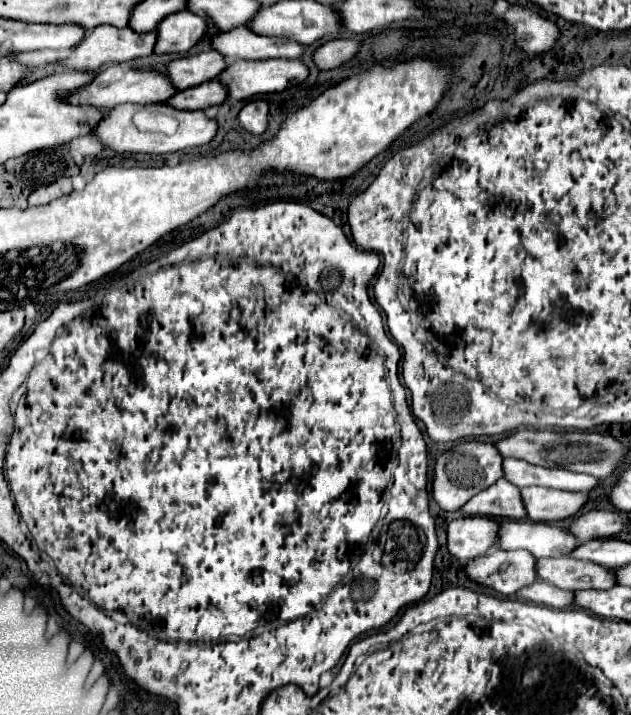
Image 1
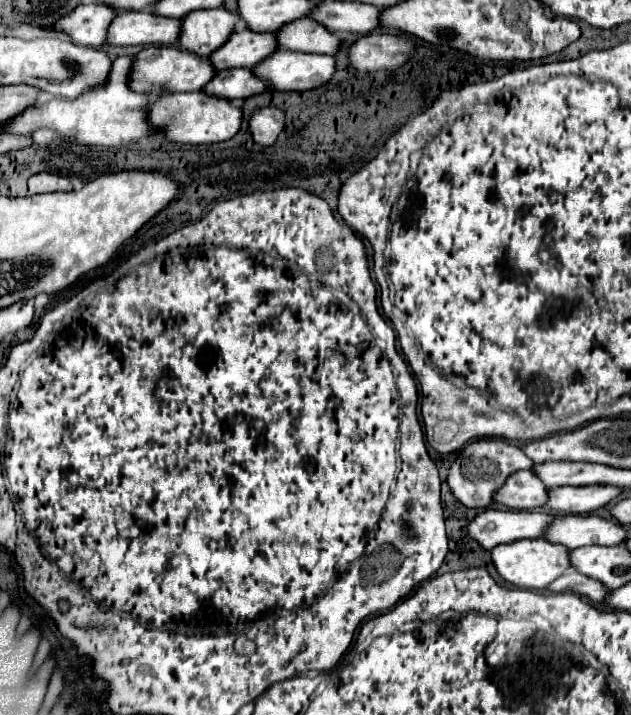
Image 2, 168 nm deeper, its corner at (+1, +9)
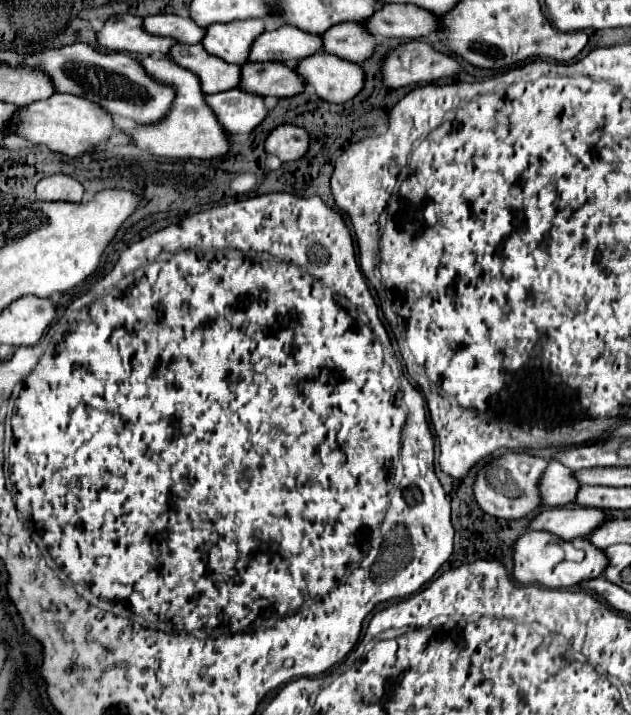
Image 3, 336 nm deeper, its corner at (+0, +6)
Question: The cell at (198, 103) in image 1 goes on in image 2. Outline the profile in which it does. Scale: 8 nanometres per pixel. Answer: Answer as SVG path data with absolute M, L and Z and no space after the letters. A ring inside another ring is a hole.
M226 69L226 71L218 71L202 87L202 91L206 95L220 99L246 99L250 95L268 91L268 85L256 79L248 69Z

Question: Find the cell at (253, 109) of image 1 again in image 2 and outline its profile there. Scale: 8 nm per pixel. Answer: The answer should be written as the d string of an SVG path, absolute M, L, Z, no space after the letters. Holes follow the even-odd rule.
M260 107L252 113L248 127L256 143L272 145L284 129L284 113L278 107Z

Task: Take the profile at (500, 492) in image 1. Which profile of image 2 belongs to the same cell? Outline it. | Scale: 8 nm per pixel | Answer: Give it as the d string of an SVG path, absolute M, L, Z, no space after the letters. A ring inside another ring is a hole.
M516 471L500 489L496 489L492 501L506 509L532 511L544 505L544 491L546 487L536 479L536 475L532 475L532 471Z

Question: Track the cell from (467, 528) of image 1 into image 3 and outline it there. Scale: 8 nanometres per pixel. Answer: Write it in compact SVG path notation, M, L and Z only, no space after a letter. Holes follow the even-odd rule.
M551 508L541 512L533 522L531 530L549 530L559 538L589 536L611 516L599 508Z

